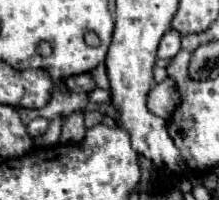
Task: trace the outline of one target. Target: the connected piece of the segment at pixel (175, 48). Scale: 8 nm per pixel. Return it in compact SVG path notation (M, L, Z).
M167 31L159 43L159 51L157 51L157 57L159 59L173 59L177 53L179 53L179 47L181 47L181 37L179 33L175 31Z

